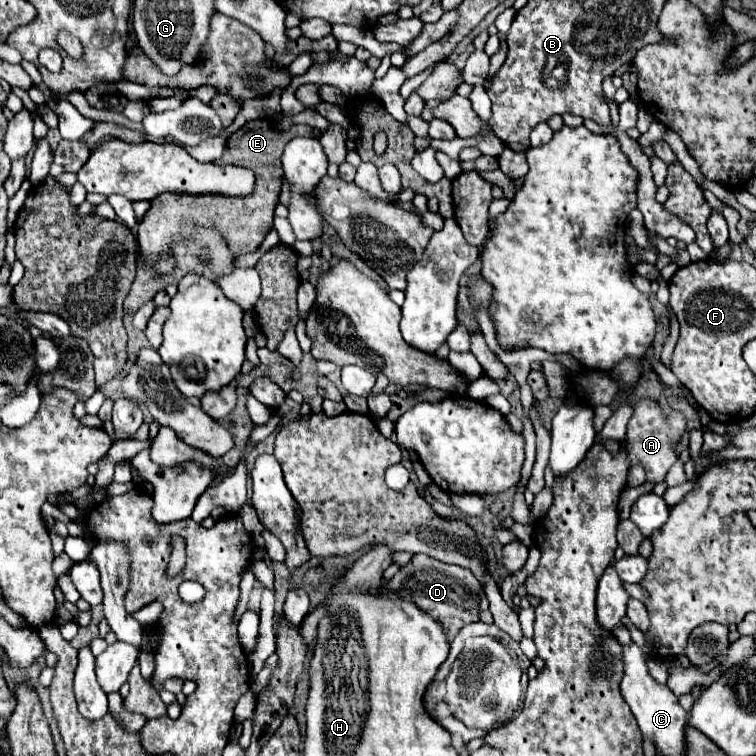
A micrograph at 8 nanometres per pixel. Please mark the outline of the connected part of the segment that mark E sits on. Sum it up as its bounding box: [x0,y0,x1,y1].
[136,118,312,276]

